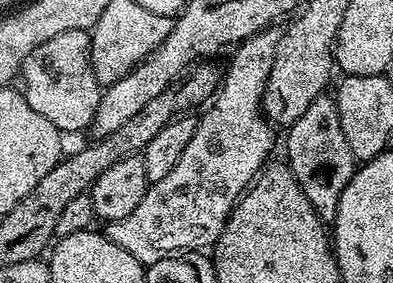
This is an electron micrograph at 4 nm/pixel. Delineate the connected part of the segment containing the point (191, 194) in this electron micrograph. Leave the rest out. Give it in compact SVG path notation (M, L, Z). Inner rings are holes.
M273 24L250 36L231 51L228 71L223 71L222 81L210 105L203 111L205 114L199 115L194 136L190 136L190 144L186 144L186 152L182 152L178 164L174 164L174 172L169 172L163 180L151 183L142 196L142 204L138 204L138 208L134 208L130 216L107 223L108 238L114 240L118 248L126 248L126 252L130 252L134 260L151 264L170 254L203 251L220 239L220 233L228 222L228 215L236 207L240 195L256 181L257 174L269 161L274 127L262 113L262 103L270 68L274 68L274 56L281 33L281 27Z

